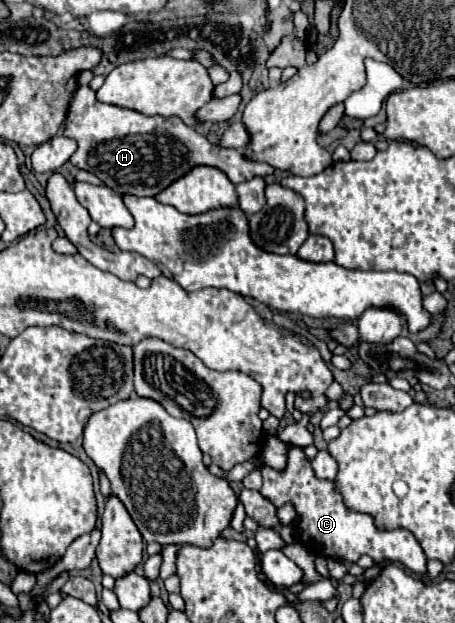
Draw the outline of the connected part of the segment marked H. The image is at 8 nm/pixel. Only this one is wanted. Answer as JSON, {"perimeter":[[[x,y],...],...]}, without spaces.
{"perimeter":[[[79,87],[71,99],[65,137],[75,139],[79,149],[71,163],[101,179],[117,195],[155,197],[173,181],[187,175],[193,167],[209,165],[223,171],[231,183],[243,183],[253,177],[267,177],[275,173],[269,163],[249,161],[237,149],[225,149],[209,143],[193,127],[185,125],[179,117],[143,115],[117,105],[99,103],[91,87]]]}

